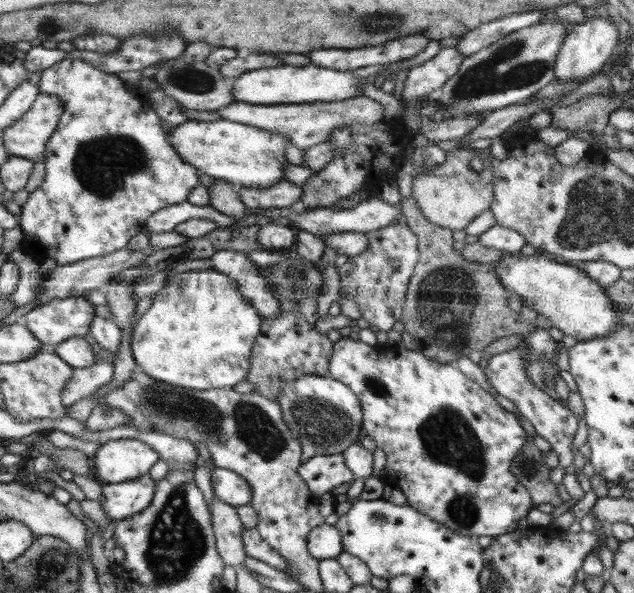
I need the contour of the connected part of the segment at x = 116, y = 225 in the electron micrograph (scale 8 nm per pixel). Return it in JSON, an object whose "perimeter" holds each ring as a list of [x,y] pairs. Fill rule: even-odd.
{"perimeter":[[[67,56],[42,71],[40,93],[59,96],[65,105],[57,130],[47,143],[44,183],[22,204],[20,228],[24,234],[21,247],[38,264],[48,259],[57,266],[78,263],[110,255],[127,247],[132,236],[142,234],[154,212],[188,201],[198,181],[198,169],[184,162],[167,139],[174,128],[162,120],[138,86],[132,90],[116,73],[102,72],[94,65]]]}

